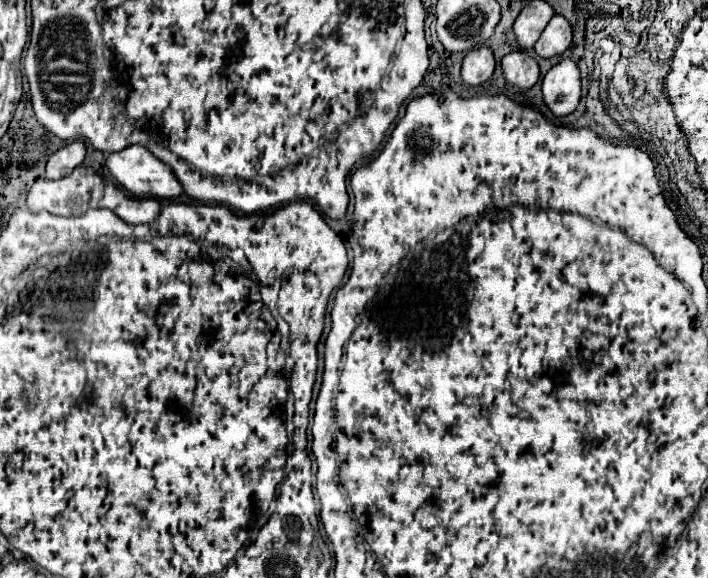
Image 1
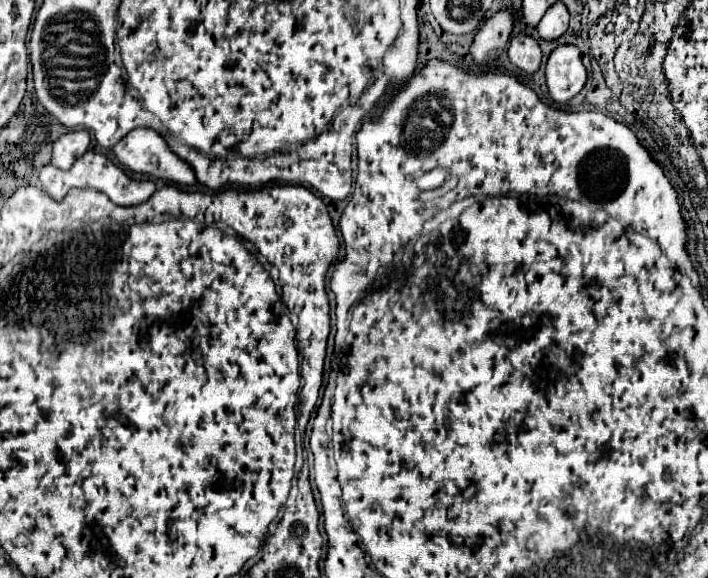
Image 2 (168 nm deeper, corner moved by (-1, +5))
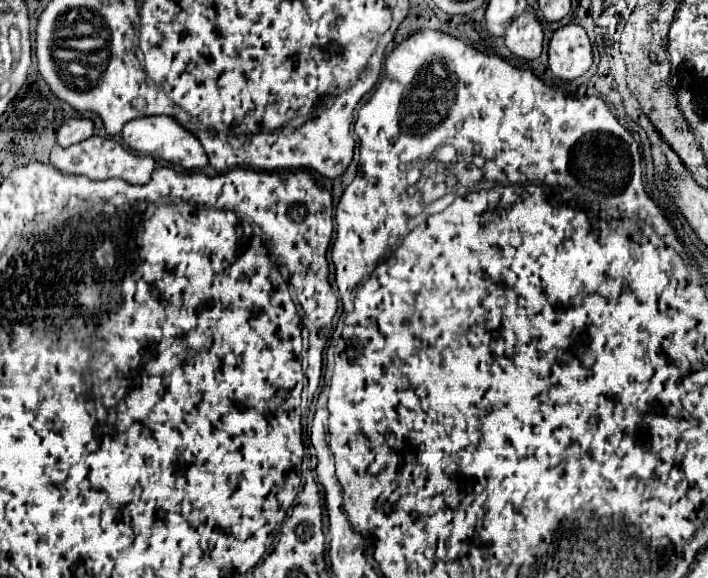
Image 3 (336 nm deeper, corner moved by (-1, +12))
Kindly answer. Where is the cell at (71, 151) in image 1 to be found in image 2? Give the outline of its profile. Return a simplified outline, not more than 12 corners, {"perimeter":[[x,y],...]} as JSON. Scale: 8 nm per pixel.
{"perimeter":[[70,131],[54,141],[52,165],[70,169],[90,147],[86,131]]}

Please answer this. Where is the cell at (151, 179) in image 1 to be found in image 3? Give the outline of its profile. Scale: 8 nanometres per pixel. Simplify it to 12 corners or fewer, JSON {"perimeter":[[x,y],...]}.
{"perimeter":[[172,116],[130,120],[122,138],[132,150],[186,170],[208,156]]}

